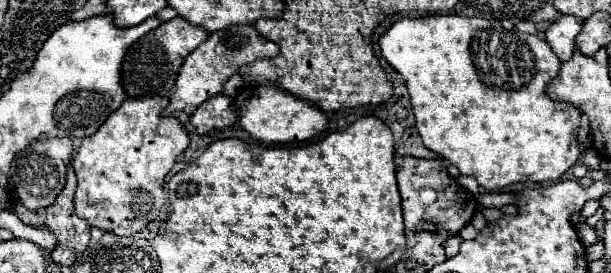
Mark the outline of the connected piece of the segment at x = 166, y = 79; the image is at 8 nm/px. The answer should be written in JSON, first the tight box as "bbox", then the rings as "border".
{"bbox":[121,18,207,98],"border":[[[173,18],[163,22],[159,28],[151,30],[143,38],[139,38],[133,46],[129,46],[123,64],[121,64],[121,86],[127,98],[147,98],[147,96],[169,96],[173,92],[173,84],[177,72],[187,58],[201,42],[207,40],[207,32],[199,26],[187,24],[183,18]]]}

